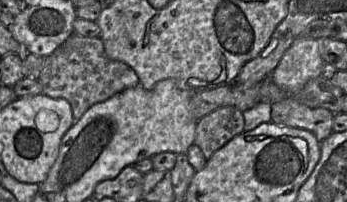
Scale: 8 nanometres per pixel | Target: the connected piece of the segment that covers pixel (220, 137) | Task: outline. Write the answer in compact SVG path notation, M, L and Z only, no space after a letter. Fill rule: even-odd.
M233 106L219 107L197 121L194 144L210 158L243 132L243 111Z

